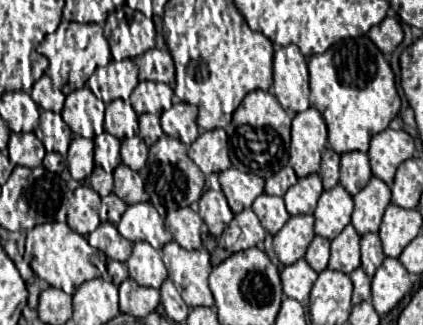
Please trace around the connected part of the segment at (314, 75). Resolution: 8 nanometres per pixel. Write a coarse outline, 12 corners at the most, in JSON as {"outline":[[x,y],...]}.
{"outline":[[369,37],[308,61],[311,105],[339,155],[367,153],[401,111]]}

